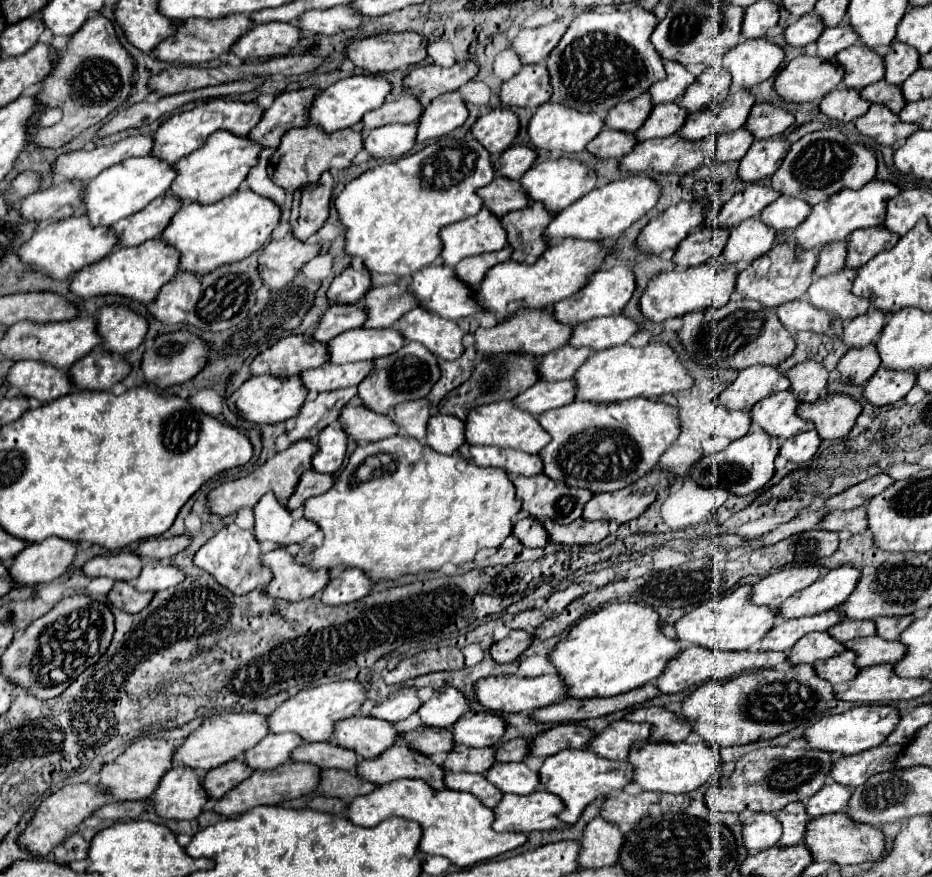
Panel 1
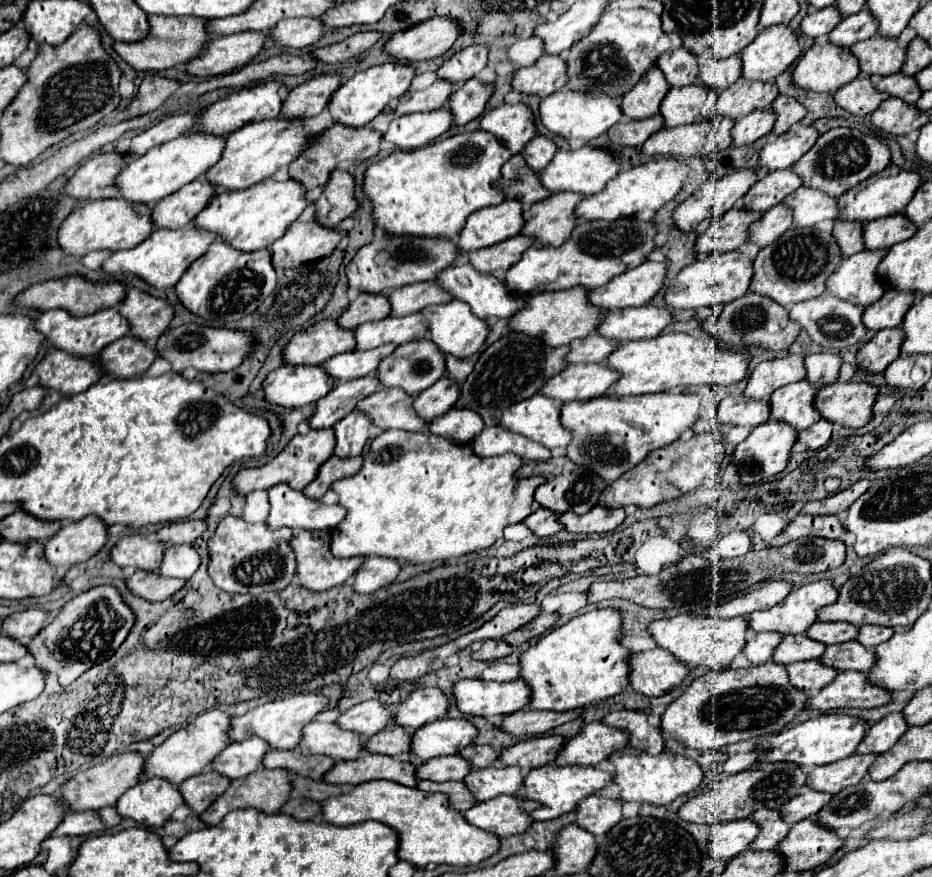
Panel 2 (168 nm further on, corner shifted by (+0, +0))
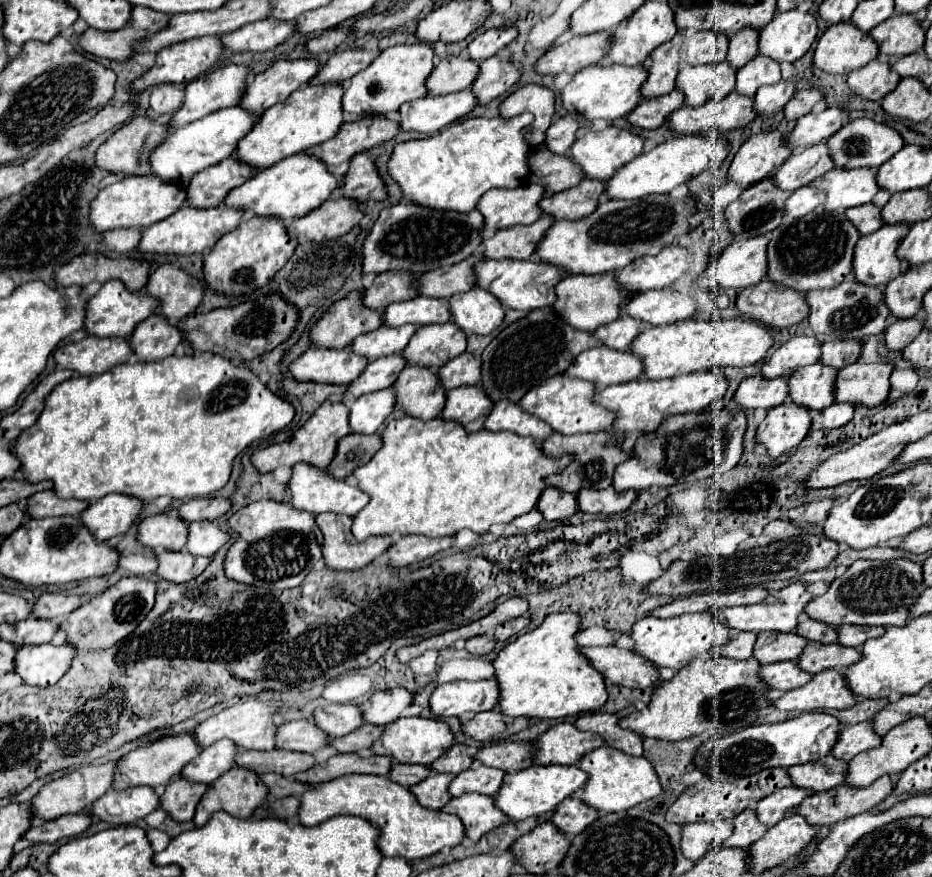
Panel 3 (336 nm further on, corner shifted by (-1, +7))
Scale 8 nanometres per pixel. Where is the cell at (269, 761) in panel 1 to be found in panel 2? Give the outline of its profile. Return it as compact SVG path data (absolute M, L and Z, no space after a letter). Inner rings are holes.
M256 736L242 742L232 742L216 756L216 760L212 760L212 770L230 780L248 776L262 768L262 758L266 750L268 744Z

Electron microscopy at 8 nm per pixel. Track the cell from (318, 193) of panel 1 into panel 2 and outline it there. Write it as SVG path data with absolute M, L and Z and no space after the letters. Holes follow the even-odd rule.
M334 170L326 190L314 202L316 220L324 226L338 226L342 220L352 216L360 202L354 198L354 176L348 170Z

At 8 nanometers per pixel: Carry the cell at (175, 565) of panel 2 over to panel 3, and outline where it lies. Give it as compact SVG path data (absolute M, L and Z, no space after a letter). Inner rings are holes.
M197 521L189 525L189 537L185 553L195 557L213 557L213 553L225 545L229 535L219 529L217 521Z

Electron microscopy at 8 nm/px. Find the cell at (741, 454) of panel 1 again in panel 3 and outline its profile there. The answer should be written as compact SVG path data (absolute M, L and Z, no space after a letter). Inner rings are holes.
M785 401L773 409L769 409L763 423L757 427L757 443L765 445L767 455L777 459L797 447L811 427L811 417L807 409Z

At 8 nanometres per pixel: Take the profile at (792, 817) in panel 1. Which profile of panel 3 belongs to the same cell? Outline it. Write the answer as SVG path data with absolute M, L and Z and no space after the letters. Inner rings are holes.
M745 809L743 813L739 813L735 817L735 831L733 831L733 837L729 837L729 841L724 841L721 847L717 845L711 845L714 850L729 847L741 847L741 849L749 849L757 839L761 839L769 827L763 825L759 819L757 819L757 813L755 809Z

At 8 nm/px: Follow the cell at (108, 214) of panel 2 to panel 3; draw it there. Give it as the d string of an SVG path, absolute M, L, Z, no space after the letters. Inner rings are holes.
M125 177L103 191L89 205L89 223L93 231L105 233L111 229L129 229L129 227L149 227L157 221L163 221L177 211L177 205L183 205L185 191L181 185L163 183L157 177Z

